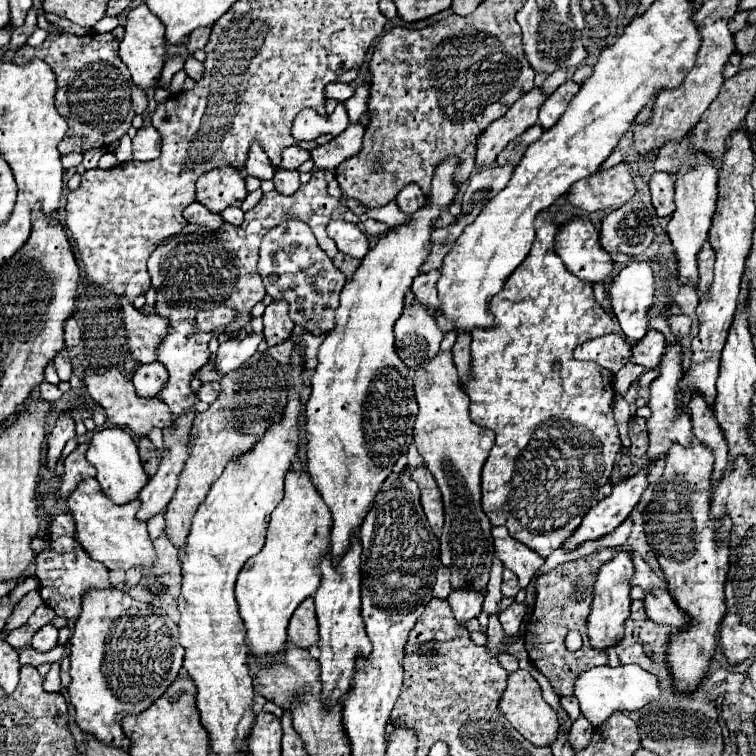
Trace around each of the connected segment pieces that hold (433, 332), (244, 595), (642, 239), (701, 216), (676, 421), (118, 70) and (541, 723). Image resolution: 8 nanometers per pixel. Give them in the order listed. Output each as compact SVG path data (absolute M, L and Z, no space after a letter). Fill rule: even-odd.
M406 306L394 326L394 346L400 360L412 368L424 368L440 352L444 332L424 306Z
M292 466L290 472L286 474L284 498L276 506L276 510L272 512L266 544L260 550L260 554L256 554L254 558L250 558L244 564L244 568L242 568L242 572L238 574L238 580L236 580L236 600L238 600L238 606L240 606L240 616L242 616L242 620L246 624L246 630L248 630L246 638L248 638L248 648L252 652L252 658L258 660L258 658L264 658L264 656L280 656L282 654L282 648L286 646L286 640L288 640L286 628L288 628L292 612L298 608L298 604L302 600L312 596L316 592L318 584L320 584L318 562L322 560L322 556L330 548L330 528L332 528L330 508L324 504L322 496L312 486L308 472L306 470L296 470Z
M630 200L624 206L604 216L600 228L600 244L606 252L626 254L628 258L642 254L654 238L650 214L640 200Z
M704 156L704 160L706 162L702 162L696 168L688 168L686 164L680 166L680 172L676 176L676 212L672 214L672 218L666 226L666 234L668 234L668 238L674 246L674 254L676 254L680 286L690 284L694 288L698 288L698 282L700 282L700 278L698 278L698 252L708 238L708 230L710 230L712 216L716 210L718 172L712 166L708 156Z
M680 342L672 344L666 348L666 354L662 356L662 364L660 364L660 376L650 384L650 410L652 410L652 416L646 420L648 424L648 436L650 436L650 448L648 448L648 460L650 462L656 462L660 458L666 458L668 456L668 450L672 444L682 444L684 448L692 444L692 422L690 422L690 414L686 412L686 404L690 398L690 392L678 392L678 384L684 376L682 372L682 366L680 366Z
M122 26L108 34L92 32L86 36L72 36L58 32L58 36L48 36L38 48L26 44L16 52L16 64L42 58L56 74L56 110L68 122L68 134L60 142L60 154L84 154L90 148L104 148L114 140L120 140L132 126L132 118L146 110L146 94L132 82L130 70L118 56L122 38Z
M516 670L508 678L508 688L502 694L500 700L500 712L504 712L506 720L534 746L552 746L556 736L558 736L558 718L556 712L544 702L542 690L538 682L526 672L526 670Z

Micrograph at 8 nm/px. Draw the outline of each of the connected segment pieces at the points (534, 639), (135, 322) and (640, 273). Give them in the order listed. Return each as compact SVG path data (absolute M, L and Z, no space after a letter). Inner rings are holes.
M620 548L596 550L584 558L556 566L550 574L540 576L536 582L538 598L536 598L534 612L528 620L526 632L524 632L524 644L526 644L526 652L532 660L532 664L550 680L550 684L558 696L572 696L574 680L582 672L586 672L594 666L608 664L606 652L600 654L588 646L587 618L590 614L590 606L592 606L592 598L594 598L594 582L600 572L600 566L606 564L608 560L612 560L618 552L620 552ZM570 630L580 630L580 634L582 634L584 644L578 652L568 652L564 646L564 638Z
M120 298L120 302L122 302L124 318L126 318L126 330L128 330L128 342L130 342L132 356L140 364L156 362L158 360L156 350L160 342L164 340L164 336L168 334L170 320L158 314L144 316L126 298Z
M630 262L628 266L624 266L608 284L608 294L610 294L610 304L612 304L612 312L620 322L622 332L632 340L638 342L640 338L646 336L646 332L650 330L650 322L648 322L648 310L654 304L654 274L648 262Z

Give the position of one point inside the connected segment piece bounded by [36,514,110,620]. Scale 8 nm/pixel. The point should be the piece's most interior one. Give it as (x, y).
(65, 572)

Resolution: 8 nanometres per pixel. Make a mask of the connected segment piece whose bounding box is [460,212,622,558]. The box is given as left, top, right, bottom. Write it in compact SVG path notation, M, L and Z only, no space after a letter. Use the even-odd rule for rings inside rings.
M546 212L538 214L534 228L536 240L528 258L490 300L494 326L484 334L472 334L472 368L470 376L460 380L460 388L470 398L470 420L496 434L494 448L482 470L484 514L492 526L506 526L514 540L546 558L572 536L582 516L598 502L594 492L610 480L622 444L612 414L612 374L594 362L574 358L578 344L614 332L614 322L596 304L592 284L568 272L554 252L554 236L560 228L548 220Z

